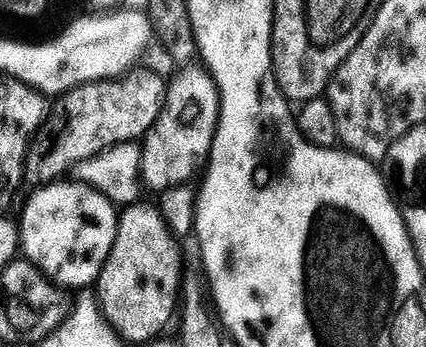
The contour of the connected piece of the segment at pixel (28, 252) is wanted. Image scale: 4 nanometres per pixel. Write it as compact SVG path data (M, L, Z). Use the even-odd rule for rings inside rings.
M80 181L46 184L31 194L22 219L19 219L21 251L24 258L39 268L47 279L63 289L88 288L101 276L117 240L120 214L116 204L101 191Z

